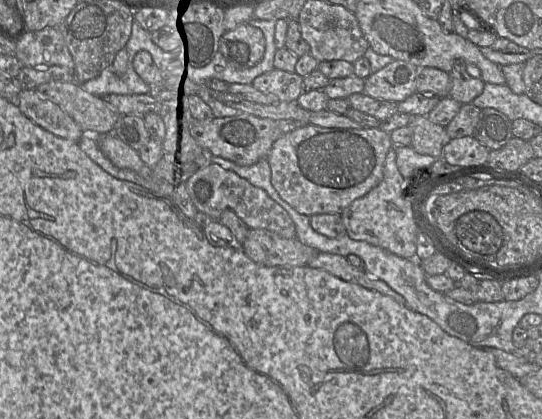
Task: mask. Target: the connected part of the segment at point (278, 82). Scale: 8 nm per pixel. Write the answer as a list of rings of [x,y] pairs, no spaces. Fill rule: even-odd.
[[[277,68],[256,77],[252,85],[265,94],[276,95],[282,102],[297,101],[305,92],[302,76]]]

